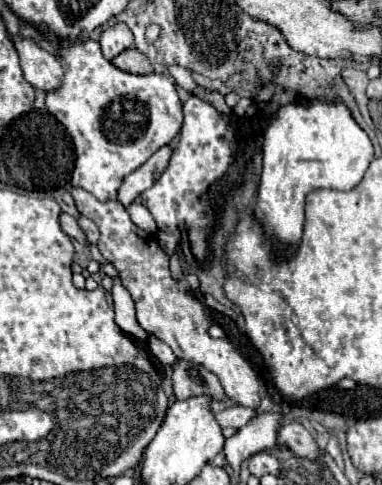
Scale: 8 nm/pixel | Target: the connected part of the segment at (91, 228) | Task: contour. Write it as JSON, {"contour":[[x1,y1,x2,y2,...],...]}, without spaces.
{"contour":[[79,216,79,228,85,232,85,238,87,238,87,242,89,244,97,244,97,240,99,240,99,230,97,230,97,226,89,220,89,218,85,218,85,216]]}

